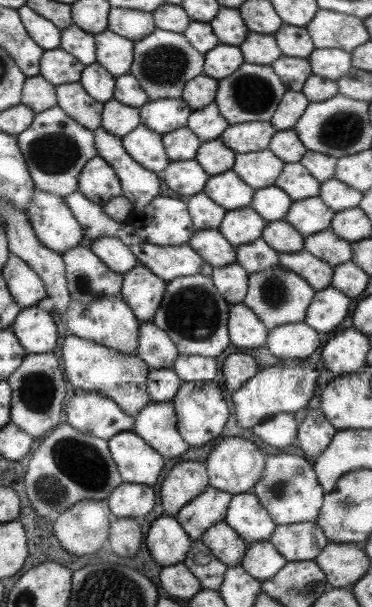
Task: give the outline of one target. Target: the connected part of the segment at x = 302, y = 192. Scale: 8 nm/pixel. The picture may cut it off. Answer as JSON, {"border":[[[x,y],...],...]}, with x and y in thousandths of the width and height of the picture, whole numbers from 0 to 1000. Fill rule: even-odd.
{"border":[[[804,267],[763,269],[737,305],[750,308],[785,331],[855,323],[860,303]]]}

